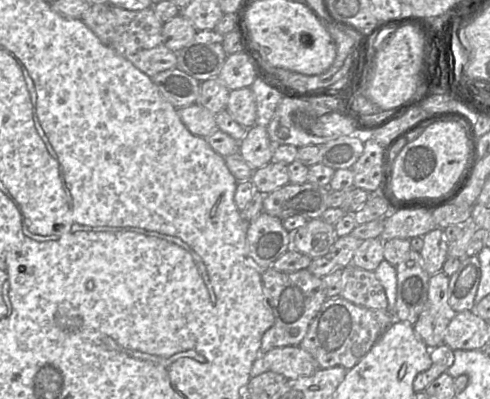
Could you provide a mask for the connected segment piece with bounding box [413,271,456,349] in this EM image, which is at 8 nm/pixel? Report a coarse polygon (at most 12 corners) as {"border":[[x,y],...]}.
{"border":[[430,276],[425,306],[413,325],[429,349],[443,344],[456,314],[449,276]]}

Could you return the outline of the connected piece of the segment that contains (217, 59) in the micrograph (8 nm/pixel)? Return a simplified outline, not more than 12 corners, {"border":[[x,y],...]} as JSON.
{"border":[[197,31],[177,52],[177,67],[200,82],[218,77],[223,36]]}

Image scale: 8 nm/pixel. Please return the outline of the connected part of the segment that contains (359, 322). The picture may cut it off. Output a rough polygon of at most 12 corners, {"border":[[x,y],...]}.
{"border":[[331,297],[299,346],[349,370],[394,320]]}

